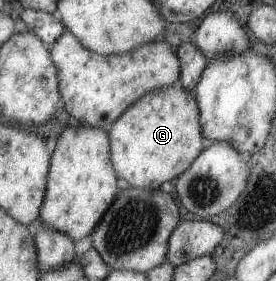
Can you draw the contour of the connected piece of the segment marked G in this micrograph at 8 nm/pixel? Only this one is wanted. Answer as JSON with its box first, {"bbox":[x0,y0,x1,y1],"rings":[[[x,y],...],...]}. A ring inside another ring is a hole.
{"bbox":[107,80,203,189],"rings":[[[179,80],[141,95],[112,122],[107,134],[117,177],[140,189],[159,189],[163,181],[180,175],[203,150],[196,100]]]}

